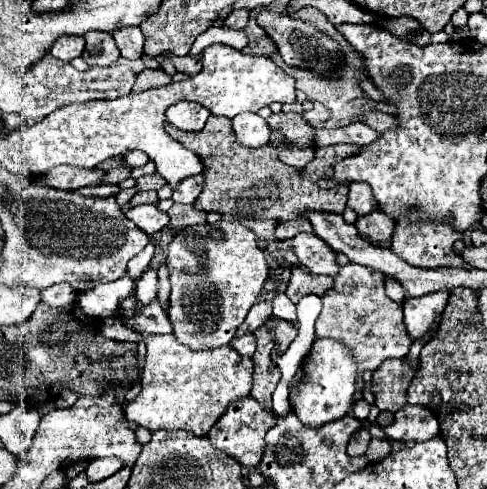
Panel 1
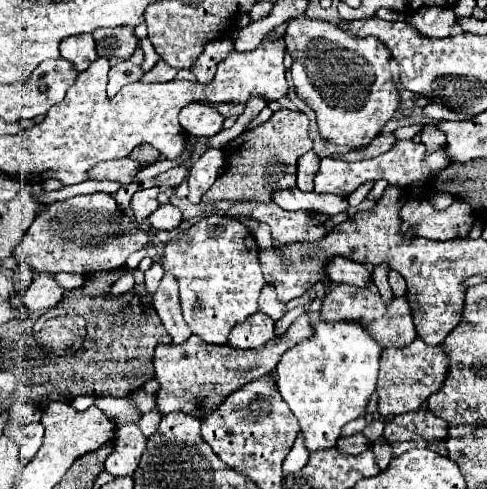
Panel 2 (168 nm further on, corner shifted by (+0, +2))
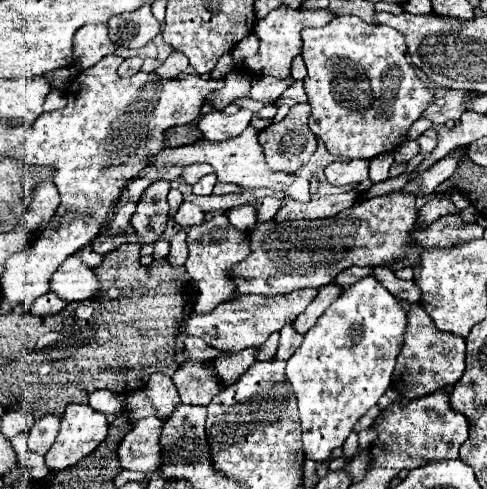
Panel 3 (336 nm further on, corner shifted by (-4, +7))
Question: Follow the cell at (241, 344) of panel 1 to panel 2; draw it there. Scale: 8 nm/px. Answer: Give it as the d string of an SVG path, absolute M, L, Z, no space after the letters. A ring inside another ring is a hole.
M256 311L230 331L228 345L234 349L256 349L274 337L274 321L266 313Z

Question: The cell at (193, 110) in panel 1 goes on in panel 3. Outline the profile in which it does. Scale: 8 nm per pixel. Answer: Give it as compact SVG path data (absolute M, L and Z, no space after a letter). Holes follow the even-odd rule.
M242 108L240 112L236 112L232 116L224 114L220 110L212 110L200 118L198 128L202 130L206 140L222 142L222 140L230 140L230 138L240 136L244 132L244 128L248 128L250 118L252 118L252 112L246 108Z

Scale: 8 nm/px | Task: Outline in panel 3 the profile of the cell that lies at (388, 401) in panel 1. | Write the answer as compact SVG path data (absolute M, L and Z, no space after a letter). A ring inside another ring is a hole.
M412 304L408 310L408 328L406 328L406 340L402 346L402 352L398 356L392 386L402 392L406 400L420 398L426 394L432 394L440 388L454 386L456 380L464 374L464 360L466 360L466 342L464 338L458 338L454 334L438 332L434 320L428 316L426 310L422 310L420 304Z

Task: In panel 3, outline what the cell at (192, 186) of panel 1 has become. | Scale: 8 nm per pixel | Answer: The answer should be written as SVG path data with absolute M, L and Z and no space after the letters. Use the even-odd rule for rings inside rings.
M208 174L208 176L204 176L202 180L198 180L192 188L194 188L194 194L206 196L206 194L212 194L214 184L216 184L216 176L214 176L214 174Z

